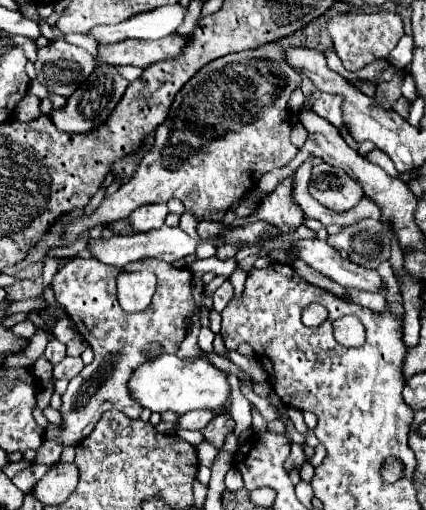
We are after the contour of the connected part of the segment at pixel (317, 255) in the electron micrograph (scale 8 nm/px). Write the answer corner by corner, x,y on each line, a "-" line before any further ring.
304,239
292,245
298,247
298,257
302,261
306,261
312,269
320,271
322,275
330,277
332,281
340,283
346,289
358,289
358,291
368,291
368,293
380,293
384,289
382,279
376,271
364,269
340,257
340,253
332,249
326,241

